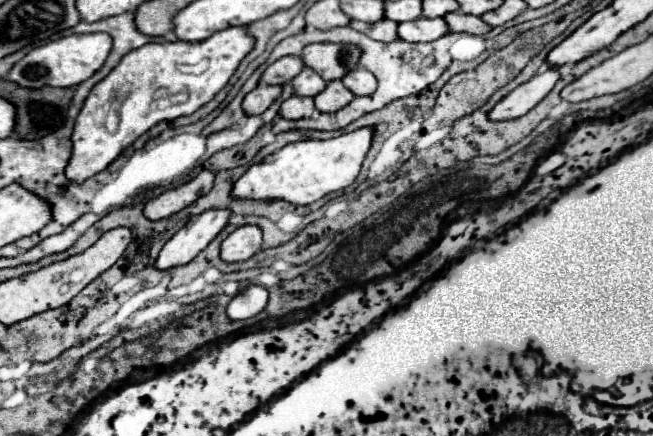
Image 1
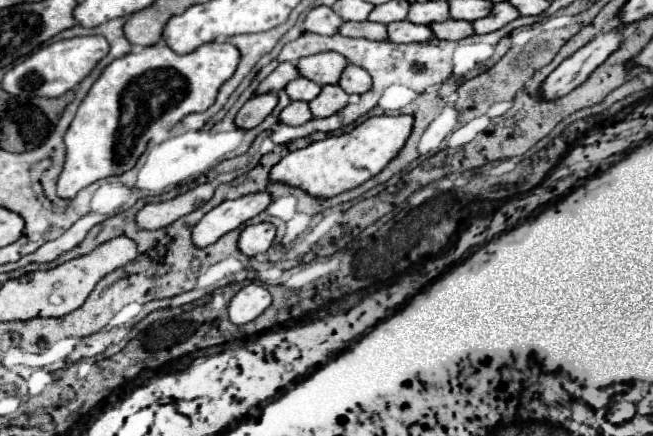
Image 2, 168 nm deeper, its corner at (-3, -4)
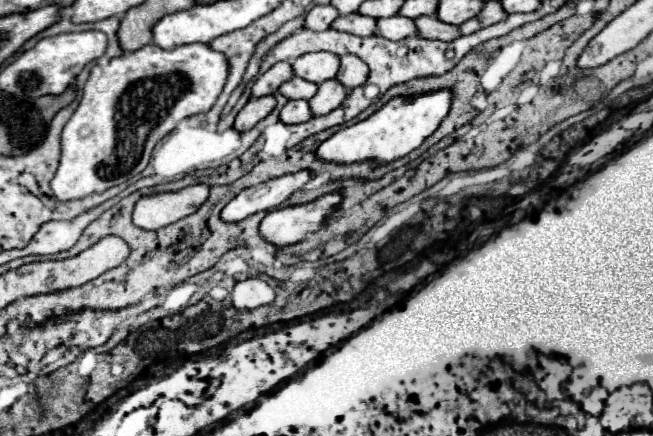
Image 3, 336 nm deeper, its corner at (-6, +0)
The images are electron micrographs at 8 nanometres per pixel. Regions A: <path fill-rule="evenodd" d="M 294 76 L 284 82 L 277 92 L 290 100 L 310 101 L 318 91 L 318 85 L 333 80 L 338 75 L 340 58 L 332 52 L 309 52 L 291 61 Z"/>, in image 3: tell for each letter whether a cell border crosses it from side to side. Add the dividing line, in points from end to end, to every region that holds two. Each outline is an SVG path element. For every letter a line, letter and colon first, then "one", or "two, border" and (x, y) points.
A: two, border (294, 75), (303, 77), (317, 85)

